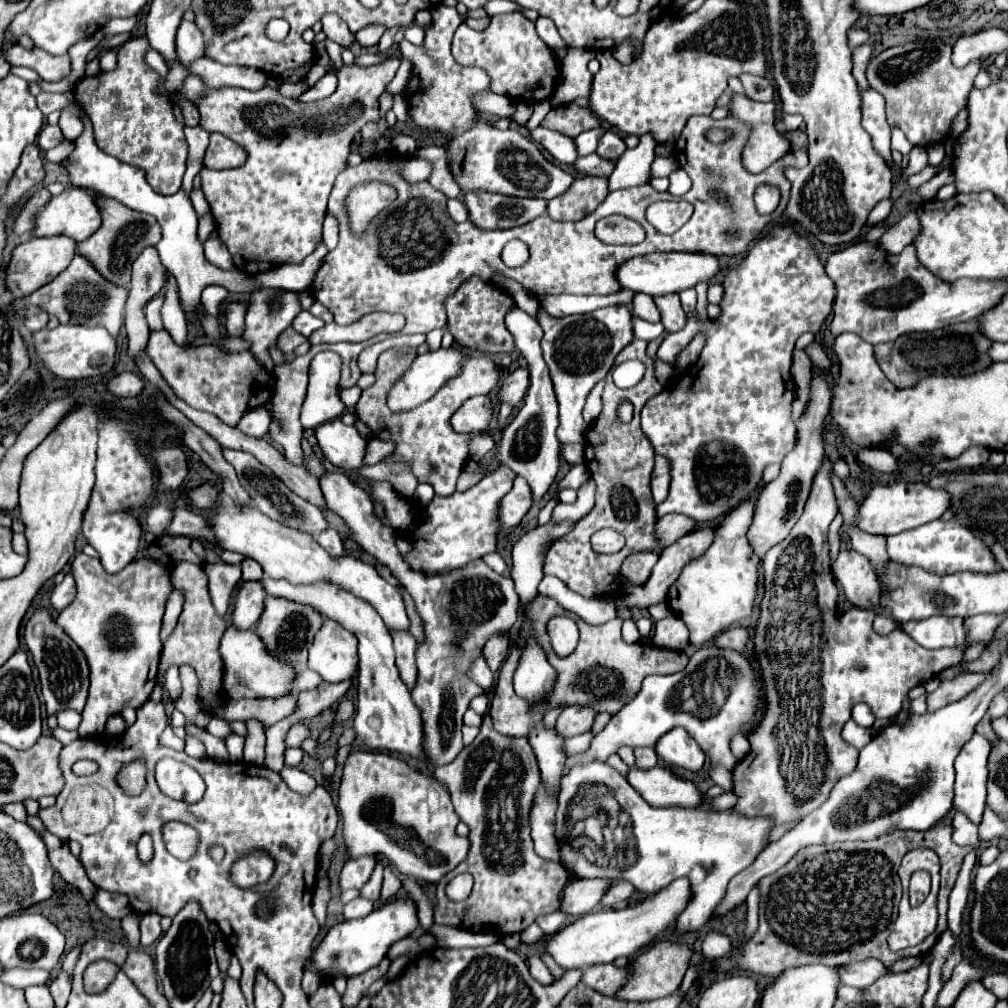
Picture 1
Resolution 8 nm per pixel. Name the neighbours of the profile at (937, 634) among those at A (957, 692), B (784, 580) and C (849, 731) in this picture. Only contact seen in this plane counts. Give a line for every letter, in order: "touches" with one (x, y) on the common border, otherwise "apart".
A: apart
B: touches (929, 648)
C: apart

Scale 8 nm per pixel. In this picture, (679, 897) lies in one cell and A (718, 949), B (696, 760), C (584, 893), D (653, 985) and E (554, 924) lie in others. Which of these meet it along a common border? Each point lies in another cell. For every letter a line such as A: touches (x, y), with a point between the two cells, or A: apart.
A: apart
B: apart
C: touches (586, 912)
D: touches (640, 952)
E: touches (560, 929)

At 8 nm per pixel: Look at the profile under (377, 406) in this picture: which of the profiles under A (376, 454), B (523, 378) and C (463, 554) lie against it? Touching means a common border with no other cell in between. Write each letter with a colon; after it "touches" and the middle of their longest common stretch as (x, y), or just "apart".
A: touches (387, 439)
B: touches (500, 381)
C: touches (446, 494)

